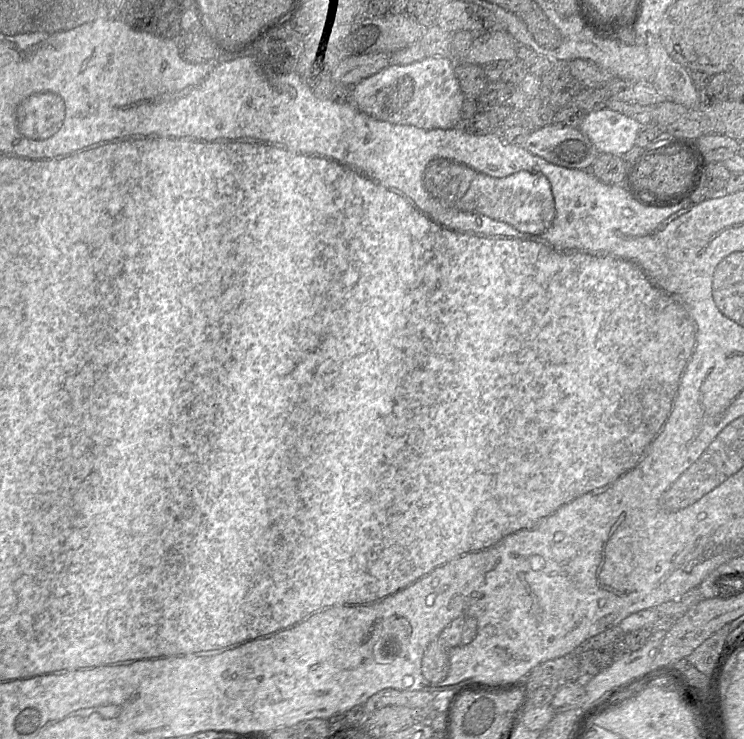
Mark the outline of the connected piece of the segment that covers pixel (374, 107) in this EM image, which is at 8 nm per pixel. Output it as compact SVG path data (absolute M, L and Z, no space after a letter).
M425 57L410 64L389 65L352 87L350 102L377 120L421 129L453 129L465 97L459 86L456 63L449 57Z

